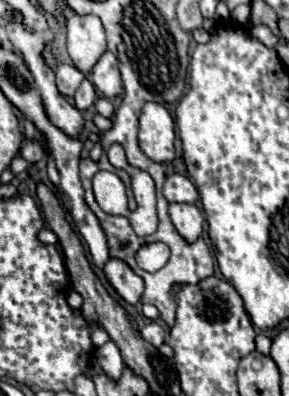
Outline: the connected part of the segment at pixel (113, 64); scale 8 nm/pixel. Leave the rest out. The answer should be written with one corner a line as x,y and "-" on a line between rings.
106,50
102,58
96,62
96,66
92,68
90,80
106,98
114,98
120,92
118,58
110,50

